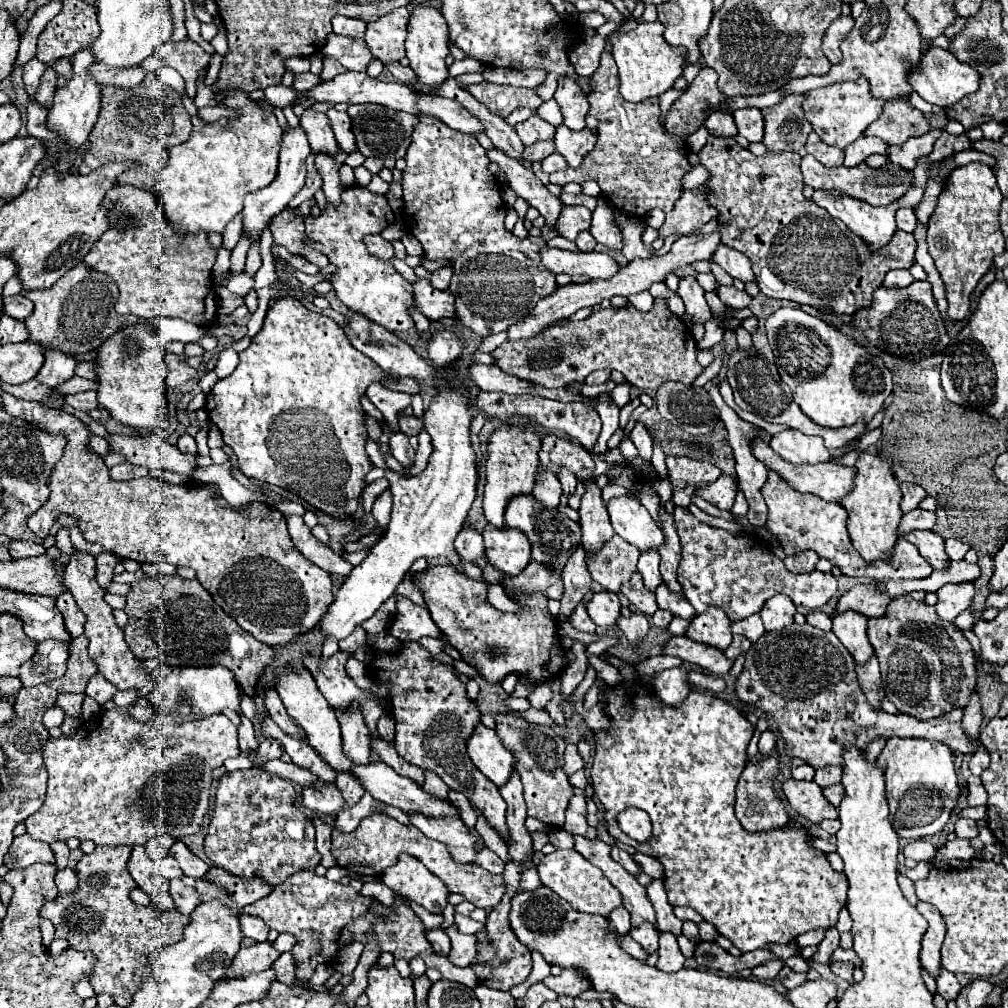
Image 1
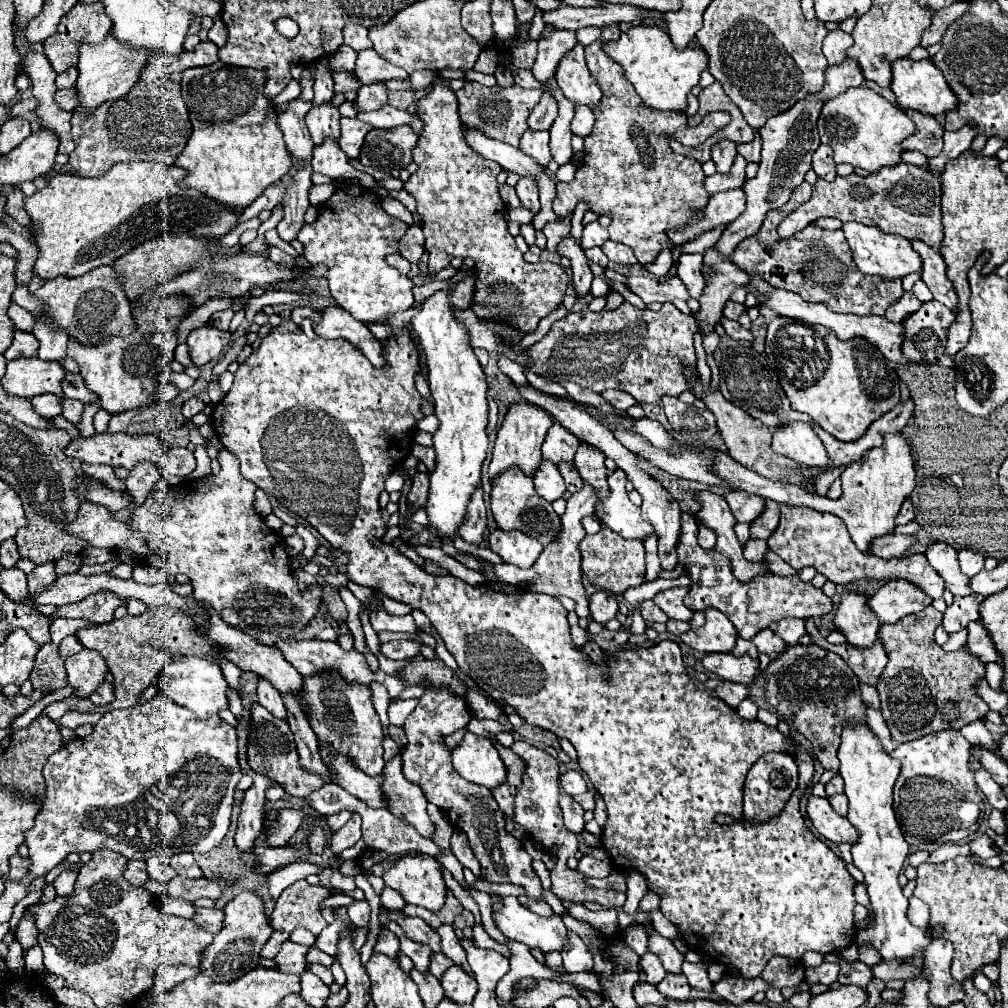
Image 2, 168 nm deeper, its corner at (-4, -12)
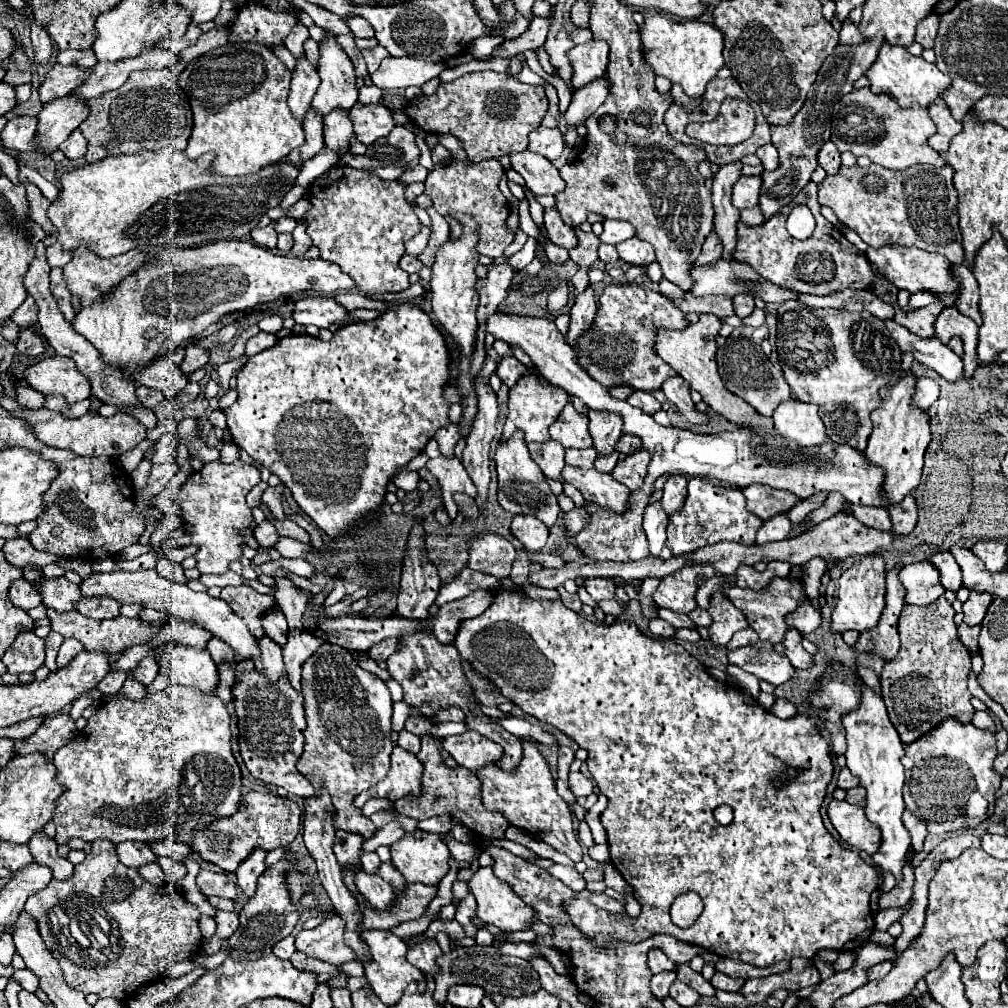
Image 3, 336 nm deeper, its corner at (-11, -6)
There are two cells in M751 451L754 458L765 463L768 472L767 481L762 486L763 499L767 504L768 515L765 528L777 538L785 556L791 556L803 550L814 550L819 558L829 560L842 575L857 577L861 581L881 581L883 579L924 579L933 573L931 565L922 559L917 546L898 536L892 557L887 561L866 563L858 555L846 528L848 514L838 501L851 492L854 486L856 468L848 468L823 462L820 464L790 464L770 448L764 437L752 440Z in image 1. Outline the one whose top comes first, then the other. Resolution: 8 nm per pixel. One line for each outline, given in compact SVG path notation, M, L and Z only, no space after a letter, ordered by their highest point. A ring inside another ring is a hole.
M756 437L752 440L751 451L754 458L757 458L759 462L765 463L767 469L776 474L779 474L787 484L790 484L793 488L796 488L797 492L814 494L819 496L823 500L839 501L845 494L851 492L854 486L854 477L856 475L856 468L848 468L834 464L833 462L823 462L820 464L790 464L787 460L783 460L781 456L770 448L769 441L766 441L764 437Z
M768 472L767 481L762 486L762 495L768 508L765 528L777 538L785 556L791 556L803 550L814 550L819 558L829 560L842 572L842 575L857 577L861 581L924 579L933 573L934 569L922 559L917 546L907 541L904 536L898 536L890 559L866 563L866 560L862 559L853 547L846 528L848 514L838 501L823 500L814 494L797 492L796 488L787 484L787 481L776 472Z

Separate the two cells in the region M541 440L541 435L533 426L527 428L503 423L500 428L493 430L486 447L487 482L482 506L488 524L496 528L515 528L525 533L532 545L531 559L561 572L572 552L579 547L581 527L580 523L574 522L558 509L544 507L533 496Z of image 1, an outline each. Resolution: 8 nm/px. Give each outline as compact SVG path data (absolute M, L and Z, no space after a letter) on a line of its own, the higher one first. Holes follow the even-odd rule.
M503 423L500 428L493 430L487 444L487 459L486 459L486 484L483 497L483 511L488 524L492 524L496 528L504 528L505 508L512 496L529 495L533 492L533 486L536 484L536 473L540 463L538 456L541 446L541 435L534 429L533 426L525 427L523 425L508 425Z
M533 493L512 496L505 508L504 527L515 528L525 533L532 545L531 559L554 571L563 571L581 541L580 523L574 522L556 508L544 507Z

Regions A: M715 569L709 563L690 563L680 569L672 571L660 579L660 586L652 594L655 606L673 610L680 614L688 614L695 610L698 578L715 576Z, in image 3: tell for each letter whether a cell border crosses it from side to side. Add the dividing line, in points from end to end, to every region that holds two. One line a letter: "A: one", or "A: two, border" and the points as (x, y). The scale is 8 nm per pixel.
A: one

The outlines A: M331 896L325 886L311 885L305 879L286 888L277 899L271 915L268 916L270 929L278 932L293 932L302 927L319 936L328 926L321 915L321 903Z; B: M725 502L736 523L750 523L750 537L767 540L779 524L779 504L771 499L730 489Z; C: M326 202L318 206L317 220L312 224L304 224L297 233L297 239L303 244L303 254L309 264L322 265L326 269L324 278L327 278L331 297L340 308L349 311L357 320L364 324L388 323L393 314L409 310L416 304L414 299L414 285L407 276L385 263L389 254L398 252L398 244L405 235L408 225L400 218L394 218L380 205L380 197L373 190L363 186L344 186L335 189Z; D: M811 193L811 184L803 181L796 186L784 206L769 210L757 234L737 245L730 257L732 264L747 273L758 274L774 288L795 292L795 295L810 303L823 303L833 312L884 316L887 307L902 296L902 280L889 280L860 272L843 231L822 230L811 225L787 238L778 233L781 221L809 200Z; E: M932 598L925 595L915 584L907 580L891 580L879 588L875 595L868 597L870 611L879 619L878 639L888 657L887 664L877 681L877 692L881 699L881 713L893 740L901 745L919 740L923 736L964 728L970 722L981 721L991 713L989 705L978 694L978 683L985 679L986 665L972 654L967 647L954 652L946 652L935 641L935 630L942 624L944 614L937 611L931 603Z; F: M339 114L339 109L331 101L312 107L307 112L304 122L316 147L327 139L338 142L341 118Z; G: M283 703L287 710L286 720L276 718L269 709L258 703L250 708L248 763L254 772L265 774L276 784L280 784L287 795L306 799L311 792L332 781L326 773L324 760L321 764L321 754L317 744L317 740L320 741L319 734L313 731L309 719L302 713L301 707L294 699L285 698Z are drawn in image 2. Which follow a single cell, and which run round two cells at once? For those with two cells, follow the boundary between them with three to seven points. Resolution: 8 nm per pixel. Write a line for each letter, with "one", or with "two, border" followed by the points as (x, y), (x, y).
A: one
B: two, border (764, 499), (762, 510), (749, 522)
C: one
D: one
E: two, border (930, 605), (914, 613), (908, 613), (893, 623), (880, 624)
F: one
G: two, border (286, 720), (293, 735), (300, 764), (307, 770), (315, 772), (324, 782)

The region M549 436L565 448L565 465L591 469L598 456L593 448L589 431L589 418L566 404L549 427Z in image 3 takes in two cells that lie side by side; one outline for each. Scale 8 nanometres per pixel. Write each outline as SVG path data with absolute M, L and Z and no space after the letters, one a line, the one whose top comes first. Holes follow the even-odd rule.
M566 404L549 427L549 436L565 449L593 447L589 431L589 418L585 413L577 412L575 406Z
M593 447L590 448L568 448L565 449L565 465L575 468L591 469L598 456Z

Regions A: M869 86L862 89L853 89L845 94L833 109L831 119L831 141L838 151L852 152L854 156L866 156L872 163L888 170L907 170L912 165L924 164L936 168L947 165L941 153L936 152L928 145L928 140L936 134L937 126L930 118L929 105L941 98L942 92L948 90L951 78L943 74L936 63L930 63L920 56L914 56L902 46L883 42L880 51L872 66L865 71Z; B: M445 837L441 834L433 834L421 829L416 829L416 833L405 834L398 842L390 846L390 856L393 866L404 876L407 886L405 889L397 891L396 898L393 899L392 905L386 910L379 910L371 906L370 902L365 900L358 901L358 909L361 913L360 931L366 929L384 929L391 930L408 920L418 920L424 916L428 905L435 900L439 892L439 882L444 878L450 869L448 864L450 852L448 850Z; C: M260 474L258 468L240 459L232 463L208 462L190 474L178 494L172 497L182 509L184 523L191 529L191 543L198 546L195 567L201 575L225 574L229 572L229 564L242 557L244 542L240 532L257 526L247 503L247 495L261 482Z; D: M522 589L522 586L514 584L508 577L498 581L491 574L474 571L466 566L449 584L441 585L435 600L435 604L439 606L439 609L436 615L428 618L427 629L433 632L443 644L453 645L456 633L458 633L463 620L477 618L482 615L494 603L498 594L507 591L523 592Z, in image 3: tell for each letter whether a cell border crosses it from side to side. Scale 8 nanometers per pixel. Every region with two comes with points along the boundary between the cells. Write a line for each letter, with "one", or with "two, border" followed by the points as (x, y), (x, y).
A: two, border (869, 86), (874, 93), (886, 93), (901, 107), (909, 107), (913, 104), (928, 107)
B: two, border (407, 884), (420, 881), (422, 883), (438, 885)
C: one
D: two, border (499, 581), (494, 587), (476, 588), (465, 596), (447, 601), (439, 607)

